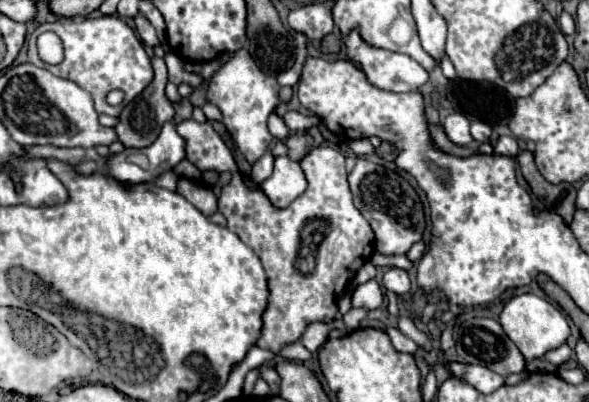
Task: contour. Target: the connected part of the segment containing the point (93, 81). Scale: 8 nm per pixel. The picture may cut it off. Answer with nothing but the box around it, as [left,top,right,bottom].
[29,16,153,116]

